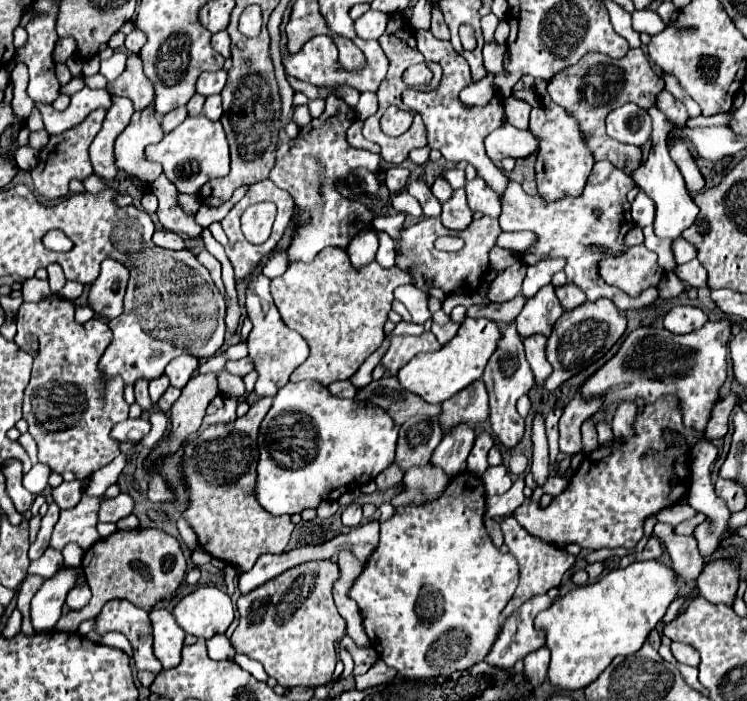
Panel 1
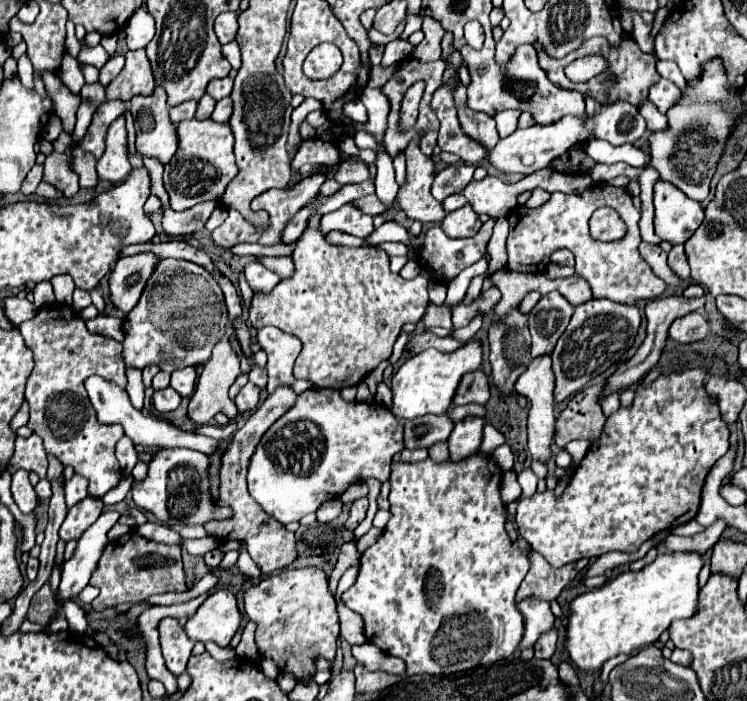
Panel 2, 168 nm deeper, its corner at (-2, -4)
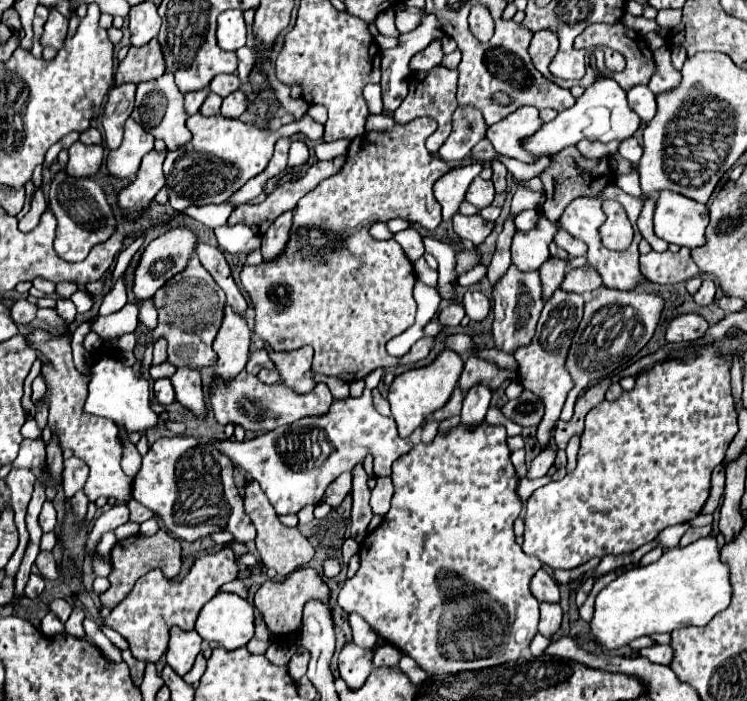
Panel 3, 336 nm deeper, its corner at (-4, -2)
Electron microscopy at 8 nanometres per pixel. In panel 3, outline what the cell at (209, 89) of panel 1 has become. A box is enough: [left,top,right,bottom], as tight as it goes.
[211,73,241,97]

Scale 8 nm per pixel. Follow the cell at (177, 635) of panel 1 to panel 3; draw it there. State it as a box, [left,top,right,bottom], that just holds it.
[165,627,203,677]

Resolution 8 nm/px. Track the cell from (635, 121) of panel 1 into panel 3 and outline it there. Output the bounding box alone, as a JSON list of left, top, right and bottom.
[523,73,641,157]

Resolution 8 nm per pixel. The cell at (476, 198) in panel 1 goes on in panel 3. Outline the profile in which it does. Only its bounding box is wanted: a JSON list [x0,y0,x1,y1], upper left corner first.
[467,177,495,209]

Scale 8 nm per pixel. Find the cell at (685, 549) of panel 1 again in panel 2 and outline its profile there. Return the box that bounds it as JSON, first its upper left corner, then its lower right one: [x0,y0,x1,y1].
[665,521,725,555]

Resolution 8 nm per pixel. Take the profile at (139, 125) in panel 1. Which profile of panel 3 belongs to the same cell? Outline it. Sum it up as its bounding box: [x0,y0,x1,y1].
[131,73,191,151]

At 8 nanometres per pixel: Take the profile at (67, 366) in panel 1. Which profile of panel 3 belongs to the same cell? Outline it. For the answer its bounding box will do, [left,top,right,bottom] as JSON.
[27,329,133,503]

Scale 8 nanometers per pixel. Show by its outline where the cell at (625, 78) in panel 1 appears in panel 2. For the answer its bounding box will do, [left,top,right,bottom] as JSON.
[535,35,661,105]

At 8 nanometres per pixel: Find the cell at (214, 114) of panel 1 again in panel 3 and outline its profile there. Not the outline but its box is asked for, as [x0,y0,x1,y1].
[221,87,249,119]

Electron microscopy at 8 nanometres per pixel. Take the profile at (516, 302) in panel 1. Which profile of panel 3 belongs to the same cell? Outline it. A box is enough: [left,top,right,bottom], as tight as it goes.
[541,257,569,301]

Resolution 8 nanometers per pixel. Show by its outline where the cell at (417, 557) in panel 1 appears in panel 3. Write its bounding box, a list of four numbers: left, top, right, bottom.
[339,423,541,675]

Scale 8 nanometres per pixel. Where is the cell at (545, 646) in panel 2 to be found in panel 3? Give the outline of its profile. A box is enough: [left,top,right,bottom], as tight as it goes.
[539,603,561,639]

